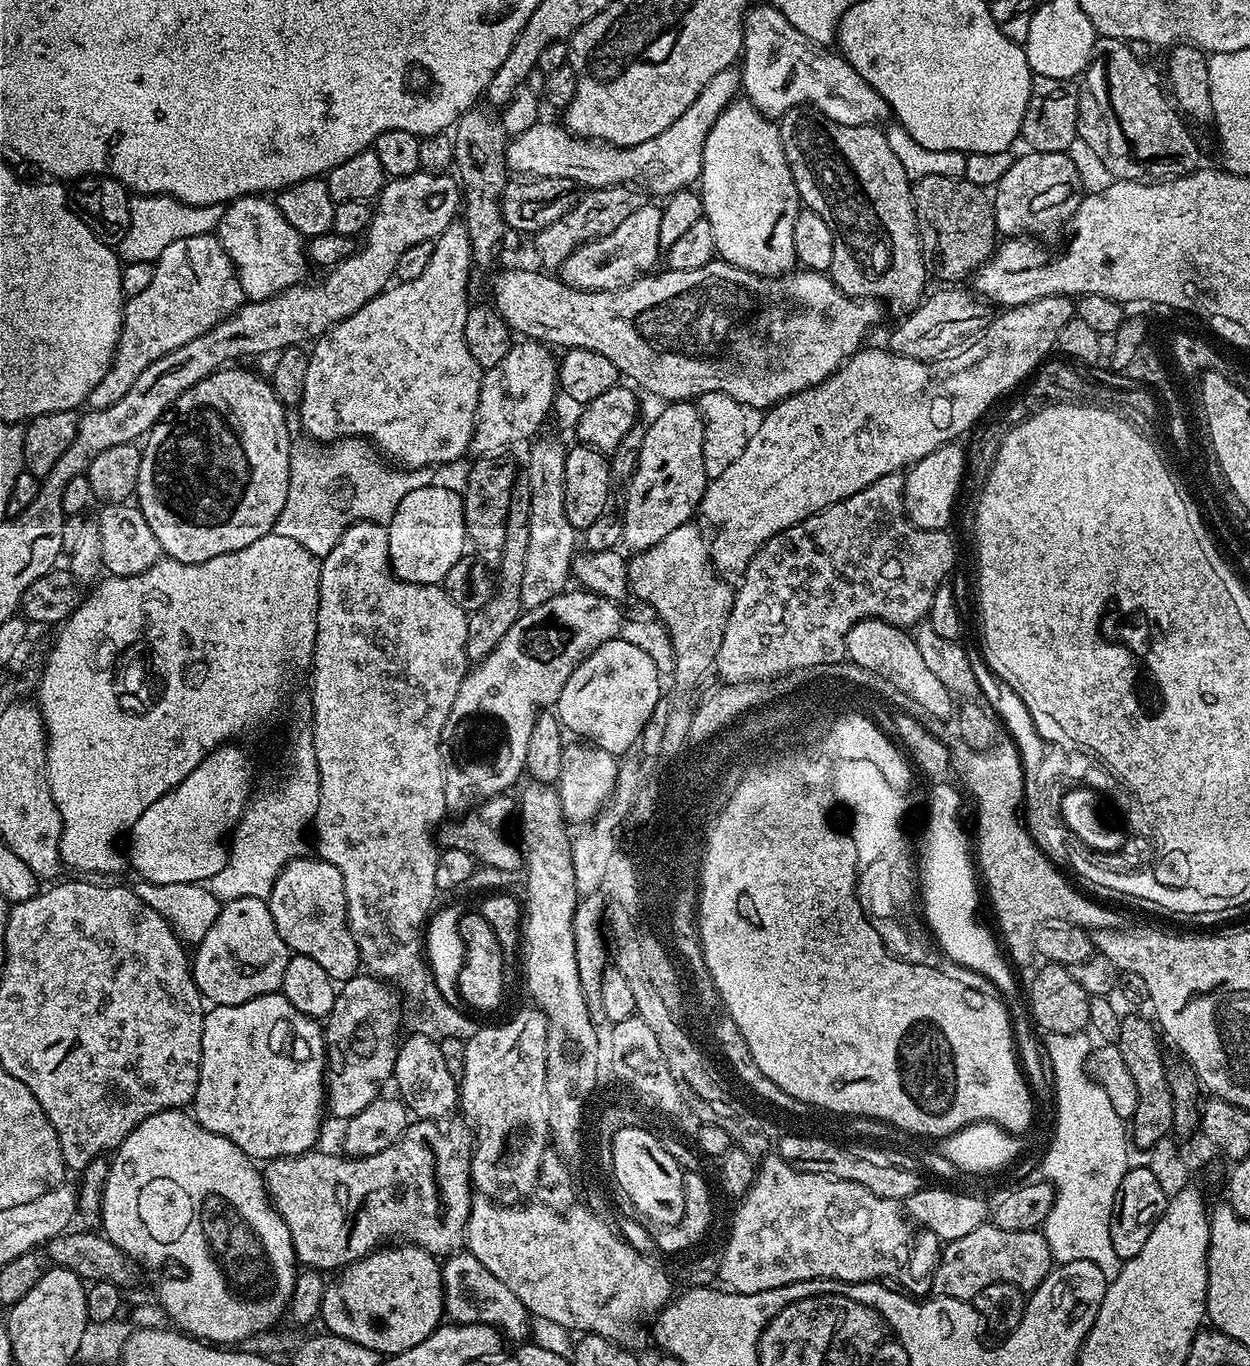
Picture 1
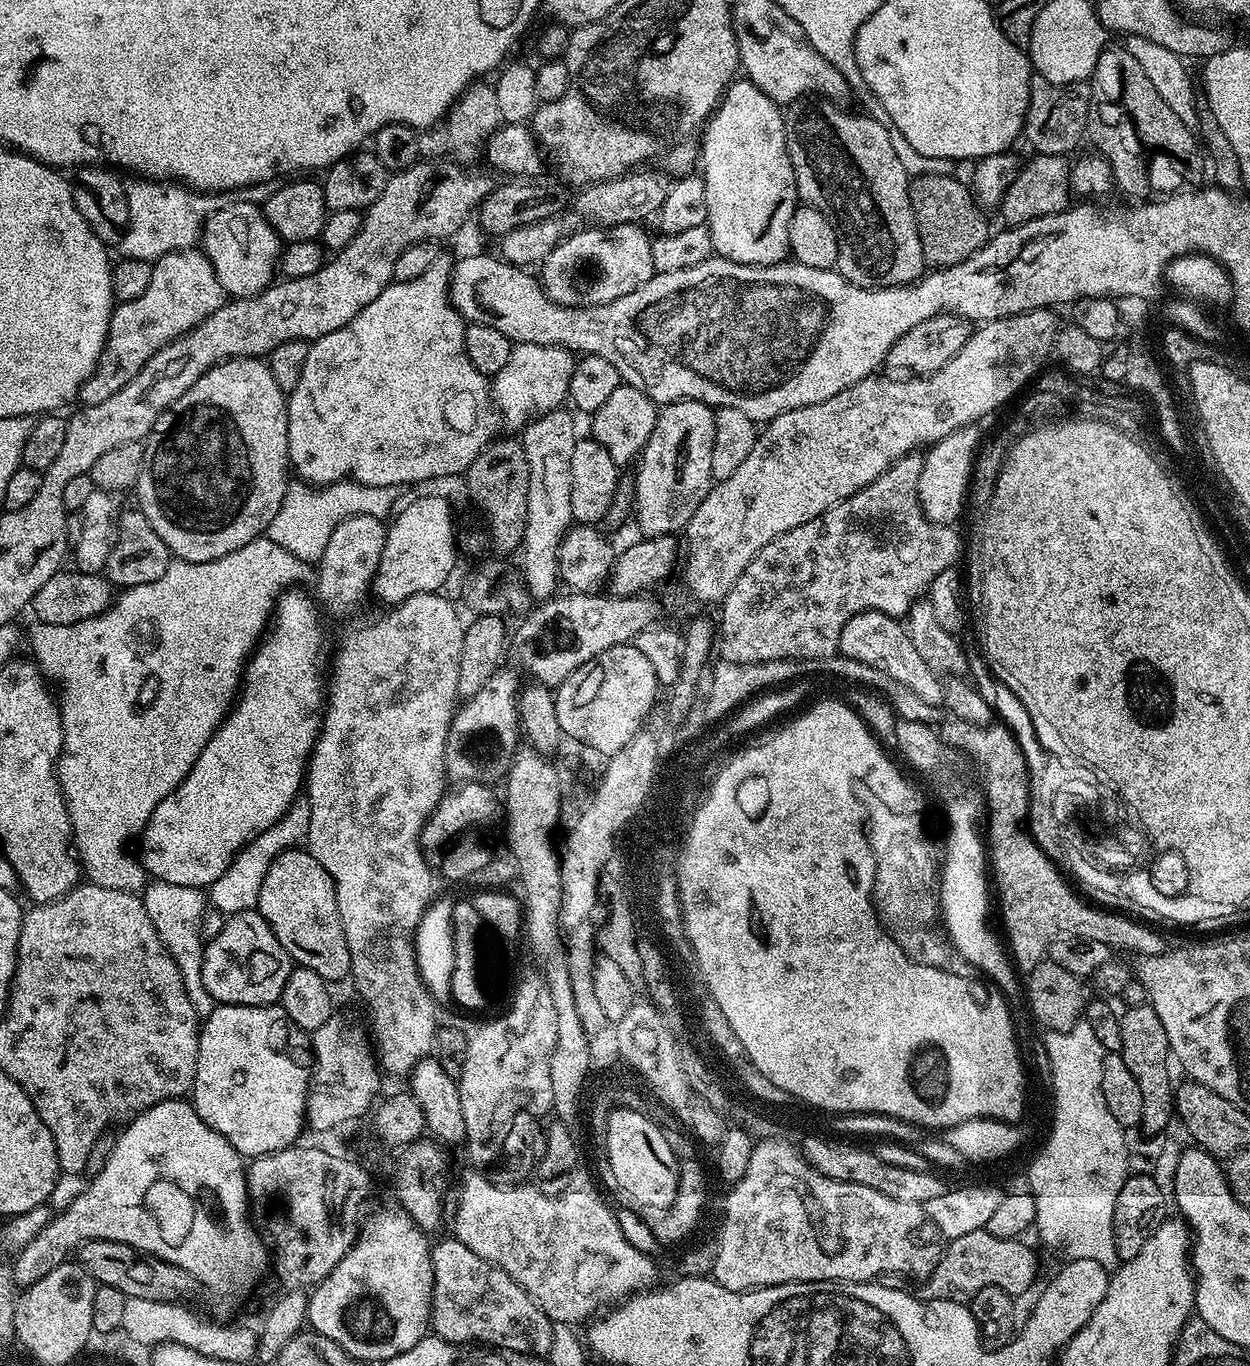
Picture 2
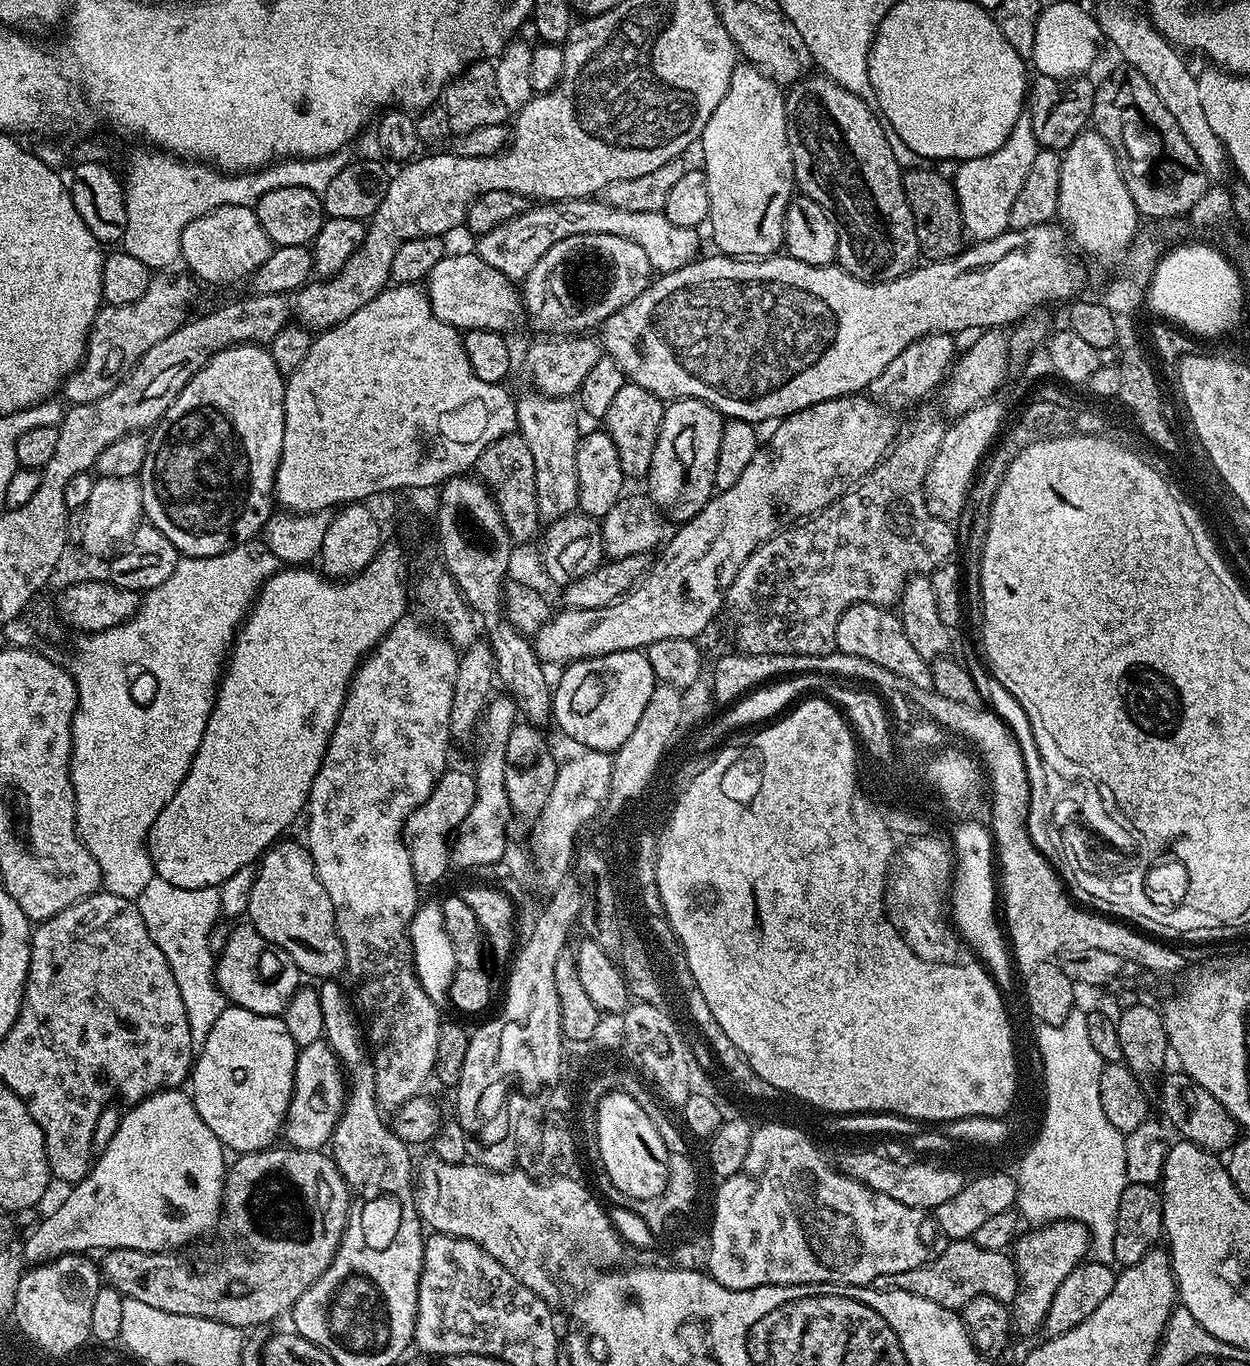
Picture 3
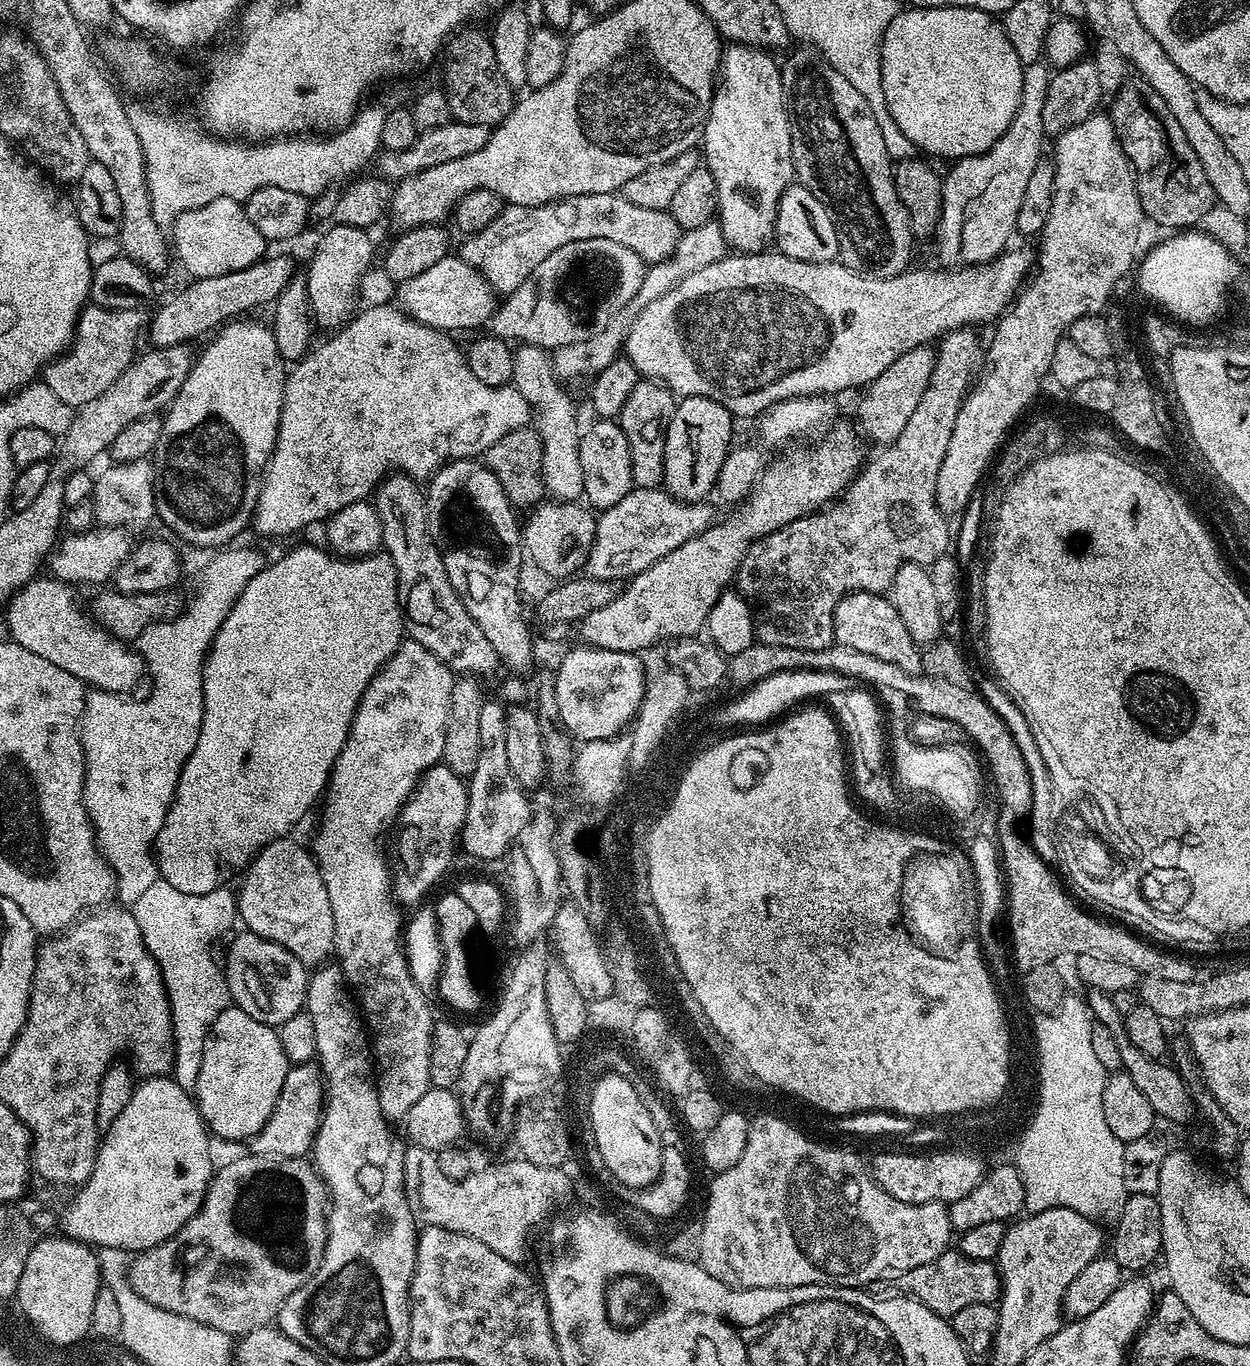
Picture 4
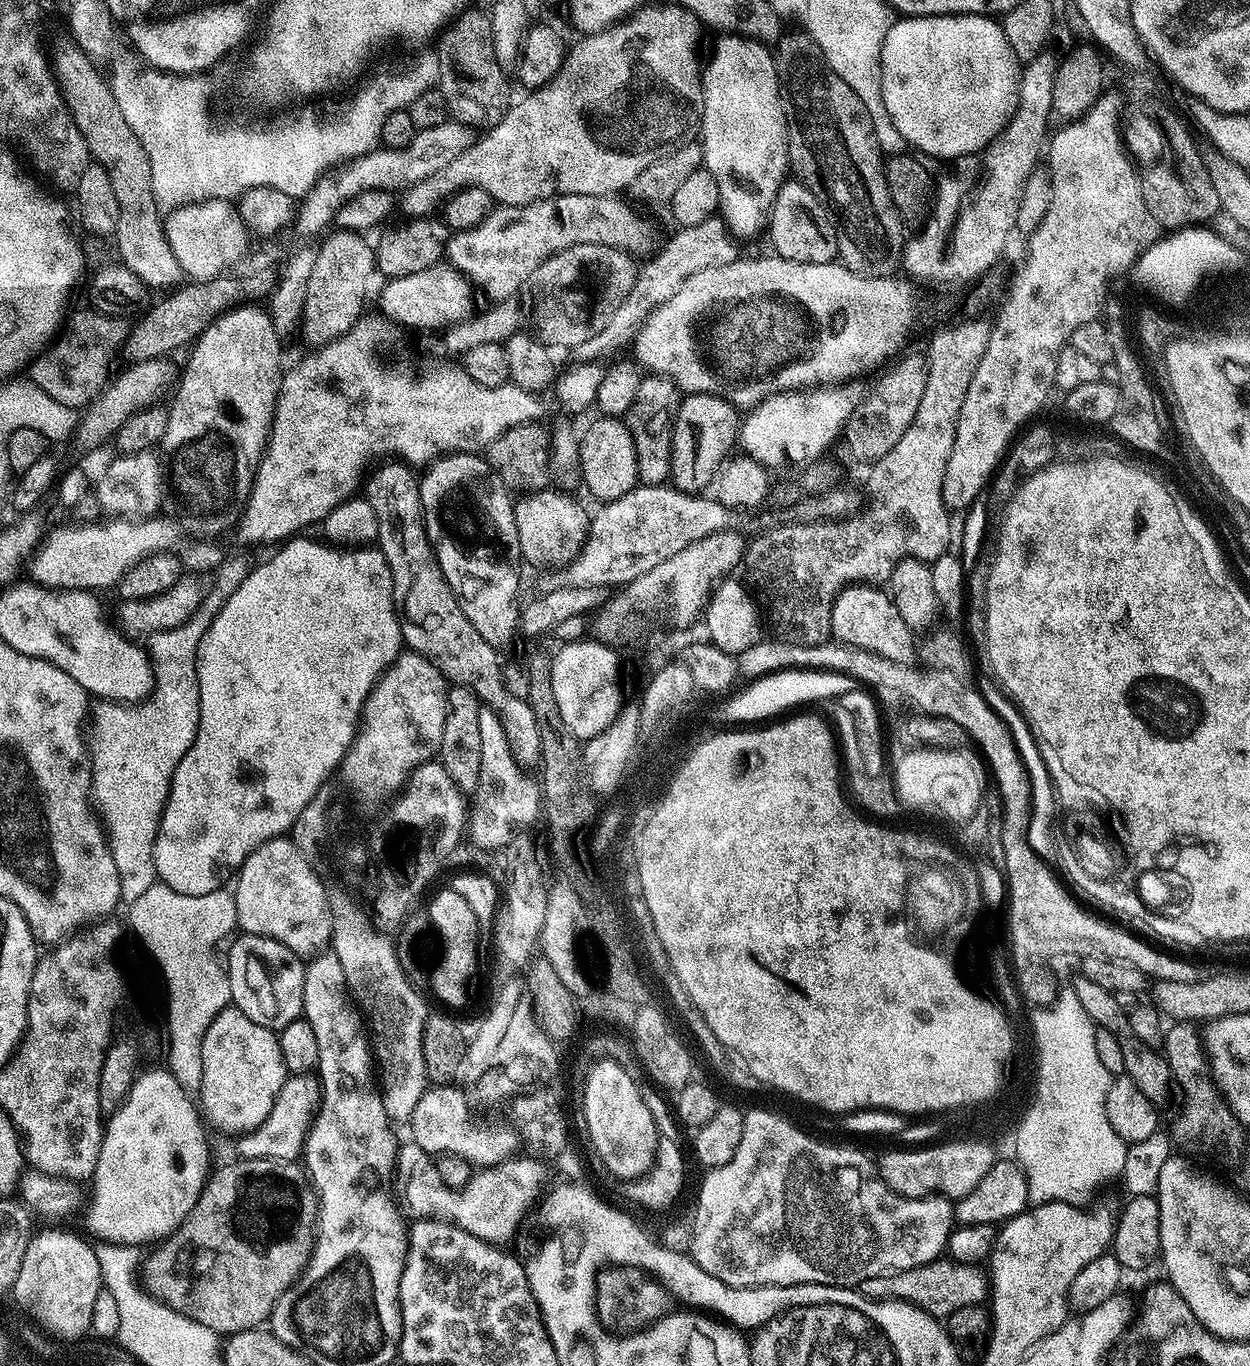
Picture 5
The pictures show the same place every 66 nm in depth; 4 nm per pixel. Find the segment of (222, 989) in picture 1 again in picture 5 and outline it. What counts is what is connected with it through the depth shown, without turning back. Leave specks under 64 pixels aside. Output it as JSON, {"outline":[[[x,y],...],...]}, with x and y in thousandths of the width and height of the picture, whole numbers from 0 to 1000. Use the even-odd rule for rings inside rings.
{"outline":[[[192,684],[182,694],[181,711],[184,716],[186,735],[190,739],[194,739],[197,745],[206,748],[206,751],[223,754],[242,745],[242,719],[244,704],[241,701],[236,700],[232,695],[226,693],[226,690],[212,685]]]}

